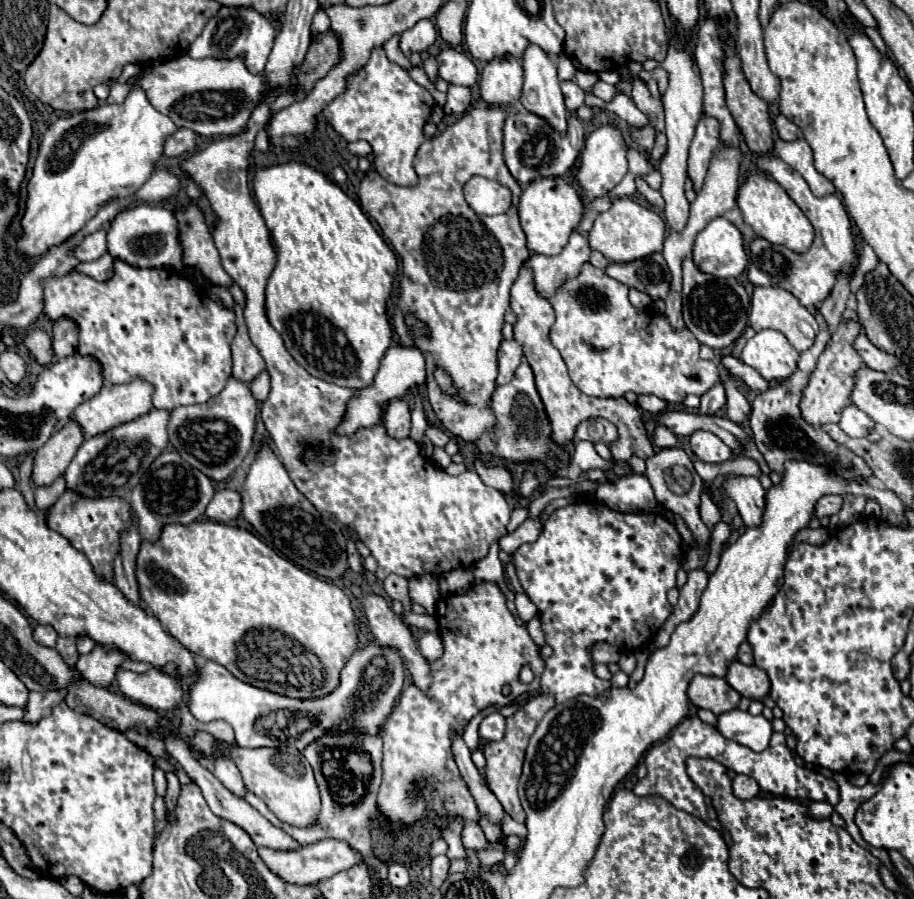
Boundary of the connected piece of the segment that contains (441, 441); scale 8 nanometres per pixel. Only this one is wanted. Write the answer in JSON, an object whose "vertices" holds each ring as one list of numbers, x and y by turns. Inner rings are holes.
{"vertices":[[429,425,425,431,425,434,436,447,444,447,444,445,446,445,449,441,447,434,436,426]]}

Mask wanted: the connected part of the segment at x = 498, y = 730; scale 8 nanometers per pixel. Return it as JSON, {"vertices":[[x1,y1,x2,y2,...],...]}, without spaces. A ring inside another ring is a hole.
{"vertices":[[494,711,482,719,478,733,484,741,500,741,504,737,504,729,506,729,506,719]]}

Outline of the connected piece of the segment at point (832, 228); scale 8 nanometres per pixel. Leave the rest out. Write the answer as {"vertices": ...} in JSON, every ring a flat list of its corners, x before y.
{"vertices":[[770,153,760,155,756,165,760,171,770,175,790,195,790,199,802,209,802,213,806,213,806,217,810,217,810,223,816,229,816,237,814,237,810,251,804,255,788,251,786,247,780,247,780,245,772,245,760,237,752,239,750,241,748,281,754,287,758,287,758,285,782,287,782,289,790,291,806,309,812,311,812,307,820,305,828,297,828,291,832,291,832,287,836,283,836,273,846,271,848,267,858,263,854,257,854,247,852,247,854,233,850,227,850,217,838,195,816,197,810,191,808,183,802,179,802,175,798,175,792,167,788,167,778,155,770,155]]}

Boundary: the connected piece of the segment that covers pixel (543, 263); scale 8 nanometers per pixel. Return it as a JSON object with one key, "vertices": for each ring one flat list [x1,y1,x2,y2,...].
{"vertices":[[572,233,566,247,554,255,532,255,528,259,528,267,534,271,536,289,542,297,550,297,568,277,576,277,576,271,590,259,588,239,580,233]]}

